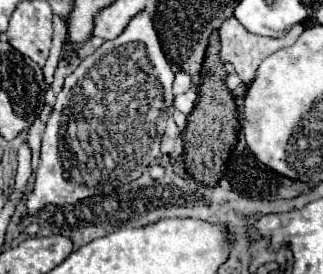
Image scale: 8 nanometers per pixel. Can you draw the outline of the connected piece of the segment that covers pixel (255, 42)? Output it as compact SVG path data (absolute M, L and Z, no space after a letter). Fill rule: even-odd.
M229 17L219 29L221 37L219 57L223 63L231 63L235 67L235 73L243 79L243 83L249 85L257 75L259 63L273 55L275 51L293 45L303 31L305 31L303 23L297 23L283 37L271 39L249 33L235 17Z

